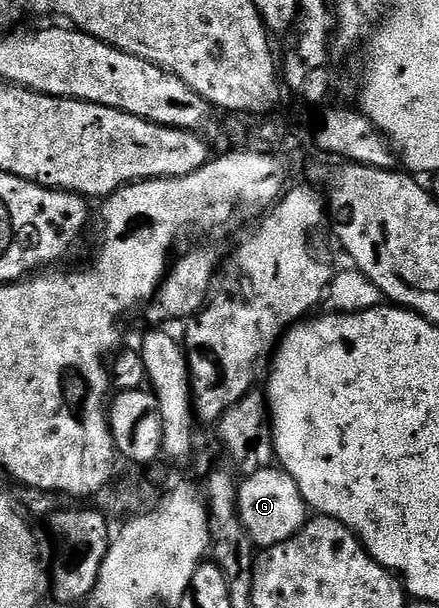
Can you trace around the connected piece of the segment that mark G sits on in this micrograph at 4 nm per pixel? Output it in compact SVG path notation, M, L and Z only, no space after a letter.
M273 466L252 472L246 480L241 480L238 489L238 516L258 549L275 547L288 541L305 527L308 518L308 508L300 493L300 485L296 485L296 481L292 481L292 477L281 466Z

